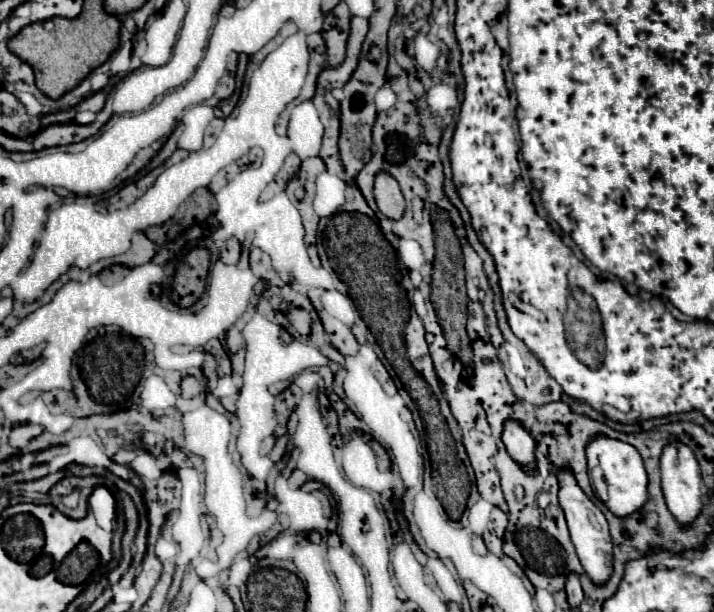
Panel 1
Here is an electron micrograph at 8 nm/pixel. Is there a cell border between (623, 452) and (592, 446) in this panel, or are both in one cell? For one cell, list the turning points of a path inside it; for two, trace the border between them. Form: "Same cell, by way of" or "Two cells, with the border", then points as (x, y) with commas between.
Same cell, by way of (609, 447)

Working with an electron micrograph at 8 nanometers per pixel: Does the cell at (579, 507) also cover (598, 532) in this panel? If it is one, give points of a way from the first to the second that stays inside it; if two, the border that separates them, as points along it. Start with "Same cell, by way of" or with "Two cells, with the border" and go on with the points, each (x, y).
Same cell, by way of (591, 532)

